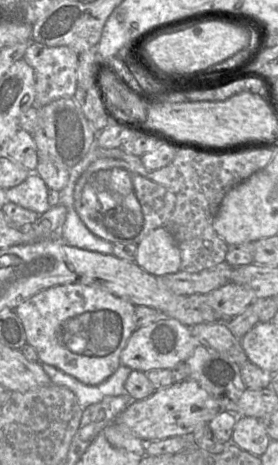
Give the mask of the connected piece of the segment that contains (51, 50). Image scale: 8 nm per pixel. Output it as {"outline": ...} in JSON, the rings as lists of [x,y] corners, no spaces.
{"outline":[[[32,42],[23,59],[35,74],[35,100],[37,108],[61,98],[73,98],[77,86],[78,56],[66,47],[49,47]]]}

